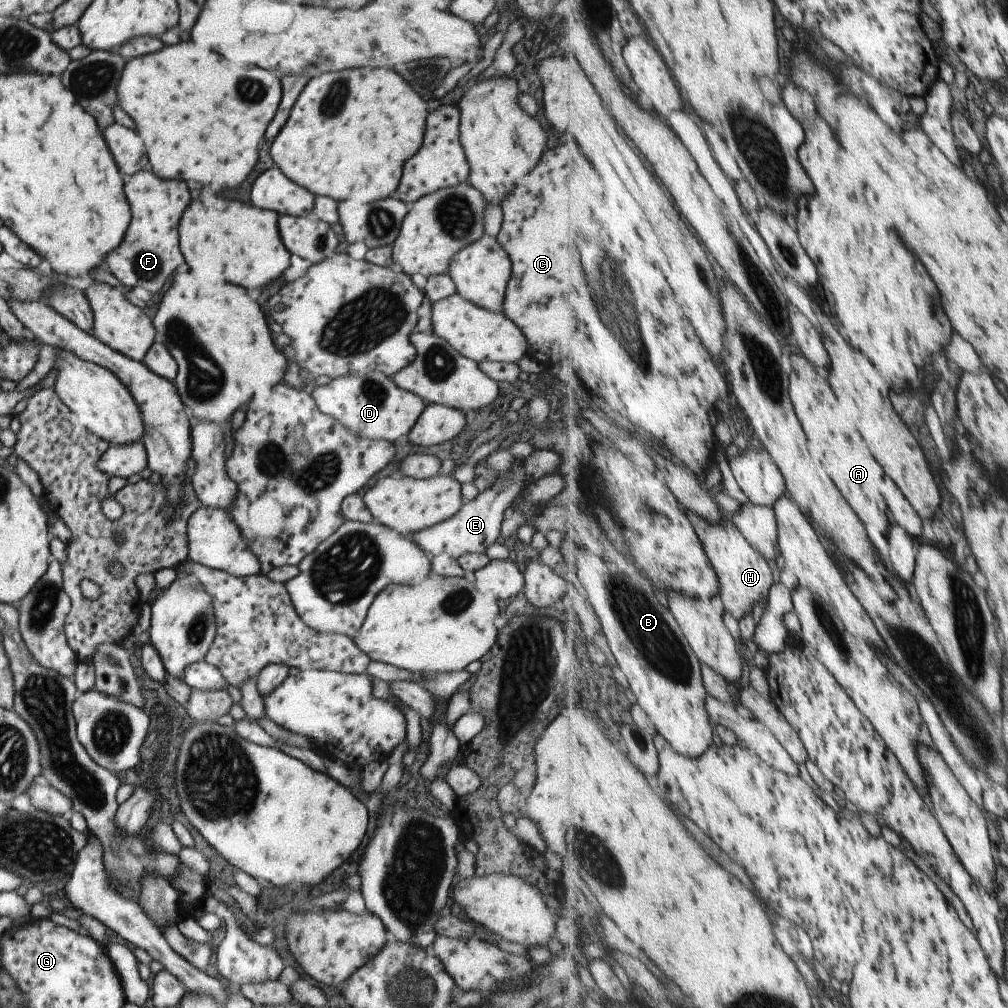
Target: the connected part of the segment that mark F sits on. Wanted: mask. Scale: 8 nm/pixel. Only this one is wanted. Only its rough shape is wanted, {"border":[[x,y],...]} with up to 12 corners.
{"border":[[132,174],[129,226],[104,267],[152,295],[183,262],[185,182]]}

